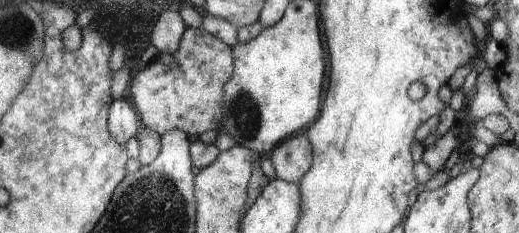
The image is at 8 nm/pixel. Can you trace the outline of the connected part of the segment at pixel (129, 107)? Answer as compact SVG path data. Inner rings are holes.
M114 100L109 113L109 132L117 141L127 146L133 137L142 130L139 115L133 103L122 100Z

